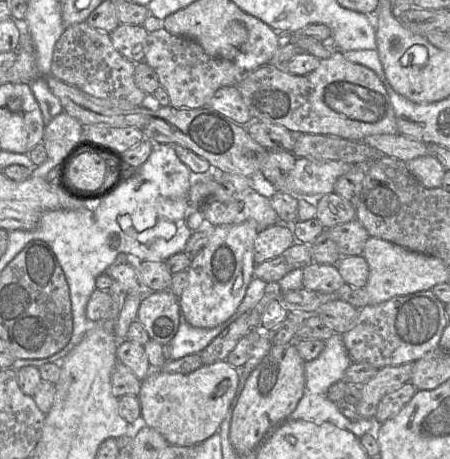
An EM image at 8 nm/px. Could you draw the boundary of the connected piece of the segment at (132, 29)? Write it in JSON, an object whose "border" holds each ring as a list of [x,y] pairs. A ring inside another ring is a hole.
{"border":[[[120,24],[109,33],[115,50],[134,63],[144,61],[148,34],[142,25],[129,24]]]}

